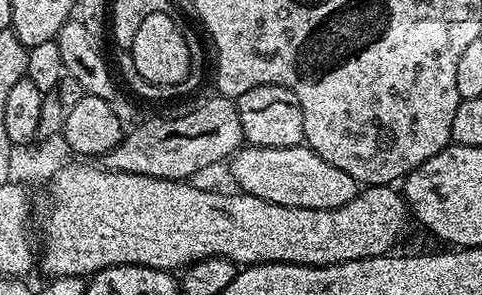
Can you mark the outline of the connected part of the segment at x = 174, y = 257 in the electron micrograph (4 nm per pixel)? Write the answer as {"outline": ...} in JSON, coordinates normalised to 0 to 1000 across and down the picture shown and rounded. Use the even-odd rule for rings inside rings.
{"outline":[[[137,553],[116,580],[104,610],[95,617],[98,668],[106,678],[106,698],[98,708],[98,739],[89,749],[89,858],[79,861],[79,908],[98,922],[100,942],[110,939],[168,939],[187,942],[189,929],[205,925],[226,905],[245,898],[290,898],[293,905],[317,905],[320,912],[342,912],[349,919],[378,919],[388,902],[409,892],[417,878],[436,871],[465,871],[485,885],[490,902],[510,905],[517,898],[556,898],[558,892],[591,892],[593,898],[705,898],[759,871],[799,871],[813,854],[811,844],[836,803],[849,753],[849,712],[844,678],[836,671],[834,651],[820,627],[763,627],[747,637],[739,664],[697,708],[643,712],[641,702],[583,702],[575,688],[558,688],[550,675],[533,675],[508,651],[488,654],[436,654],[429,641],[411,641],[388,614],[353,614],[351,607],[326,607],[309,593],[280,593],[276,586],[253,586],[232,573],[216,573],[197,553],[164,553],[172,559],[149,559]]]}

